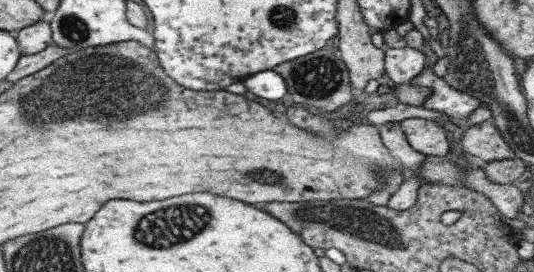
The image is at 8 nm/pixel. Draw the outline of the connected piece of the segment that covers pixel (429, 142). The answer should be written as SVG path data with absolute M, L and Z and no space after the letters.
M410 118L400 129L411 148L425 156L443 157L450 150L445 131L435 121Z

